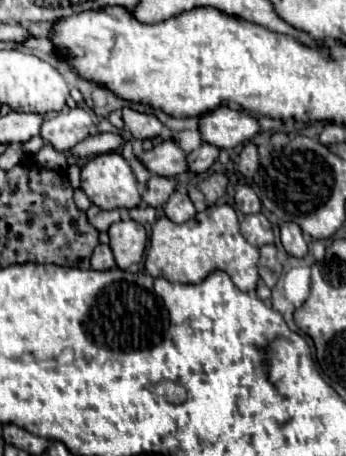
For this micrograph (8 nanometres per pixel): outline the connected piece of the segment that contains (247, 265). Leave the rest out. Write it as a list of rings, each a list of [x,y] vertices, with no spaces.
[[[209,206],[205,212],[197,212],[183,224],[171,222],[167,216],[161,216],[151,232],[149,250],[145,258],[145,270],[159,278],[163,276],[169,282],[179,284],[199,284],[215,270],[223,270],[233,280],[241,292],[255,294],[259,280],[257,272],[259,248],[251,246],[239,232],[239,220],[231,206]]]

